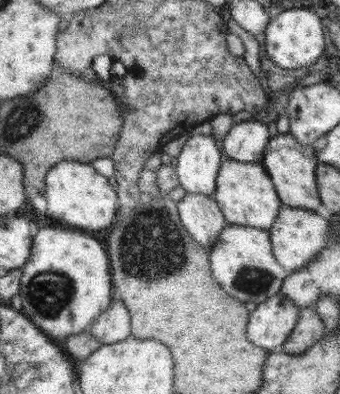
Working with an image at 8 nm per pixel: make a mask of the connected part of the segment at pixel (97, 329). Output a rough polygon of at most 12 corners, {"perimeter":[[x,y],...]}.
{"perimeter":[[120,300],[87,331],[102,345],[131,336],[130,313]]}

